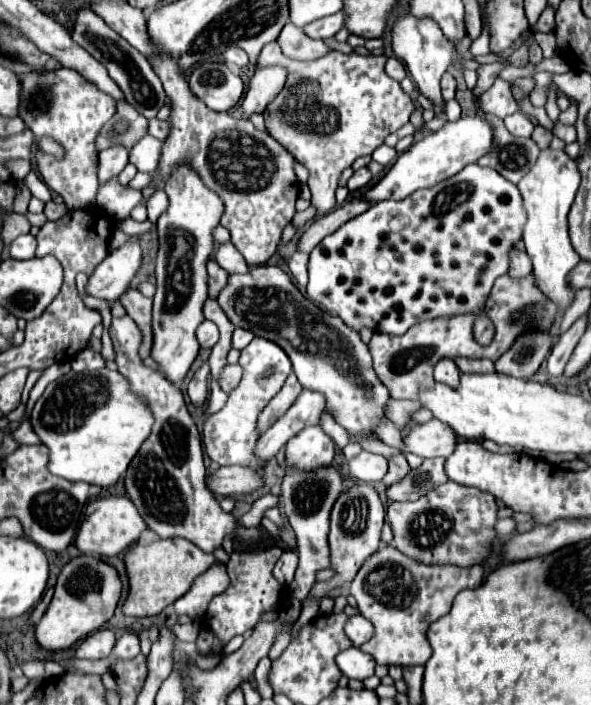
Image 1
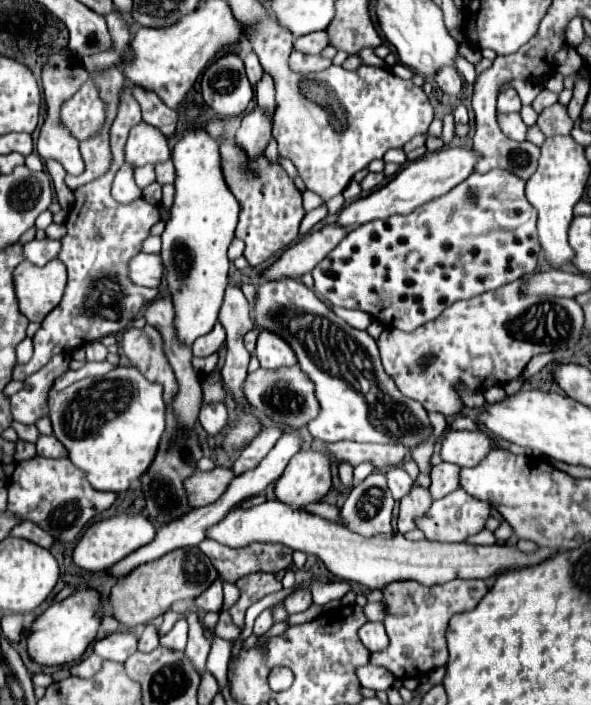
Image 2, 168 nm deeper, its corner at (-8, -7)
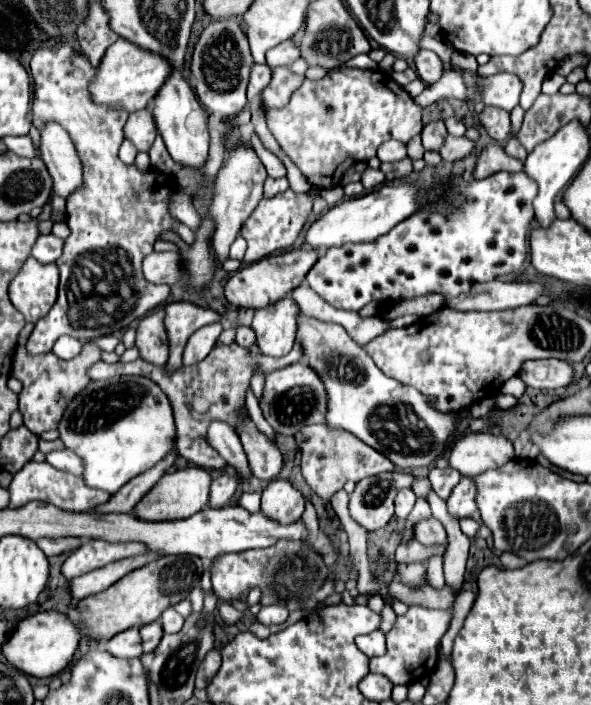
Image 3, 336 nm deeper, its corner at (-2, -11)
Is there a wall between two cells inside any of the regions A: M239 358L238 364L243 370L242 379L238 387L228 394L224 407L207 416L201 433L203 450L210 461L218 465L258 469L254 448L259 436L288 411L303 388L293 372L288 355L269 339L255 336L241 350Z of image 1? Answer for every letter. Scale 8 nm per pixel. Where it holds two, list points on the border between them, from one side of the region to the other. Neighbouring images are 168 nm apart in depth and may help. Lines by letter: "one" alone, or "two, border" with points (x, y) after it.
A: two, border (292, 371), (276, 394), (259, 413), (256, 421), (256, 432), (259, 435)

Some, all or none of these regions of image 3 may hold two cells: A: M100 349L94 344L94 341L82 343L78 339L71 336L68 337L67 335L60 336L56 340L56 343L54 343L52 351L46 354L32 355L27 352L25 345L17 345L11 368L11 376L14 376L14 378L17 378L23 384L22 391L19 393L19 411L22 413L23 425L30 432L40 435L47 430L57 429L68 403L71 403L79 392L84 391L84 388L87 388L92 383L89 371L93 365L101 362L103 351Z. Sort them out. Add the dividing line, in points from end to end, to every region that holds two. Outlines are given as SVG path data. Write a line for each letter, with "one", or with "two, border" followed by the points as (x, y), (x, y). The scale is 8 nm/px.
A: two, border (83, 343), (81, 350), (68, 359), (63, 359), (51, 351)

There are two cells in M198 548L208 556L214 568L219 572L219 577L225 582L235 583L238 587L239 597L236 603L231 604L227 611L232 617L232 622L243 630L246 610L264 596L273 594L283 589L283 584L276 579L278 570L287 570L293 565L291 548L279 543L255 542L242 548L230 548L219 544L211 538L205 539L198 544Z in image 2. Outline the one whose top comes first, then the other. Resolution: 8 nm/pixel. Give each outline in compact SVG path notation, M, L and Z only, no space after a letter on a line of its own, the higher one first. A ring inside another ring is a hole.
M211 538L198 544L208 556L219 577L225 582L235 583L242 576L265 571L275 573L293 565L291 548L279 543L255 542L242 548L230 548Z
M265 571L242 576L235 582L235 586L238 587L239 597L236 603L228 607L227 611L232 617L232 622L240 630L245 627L245 614L250 606L258 602L258 600L262 600L264 596L283 589L283 584L276 579L276 574L265 573Z

